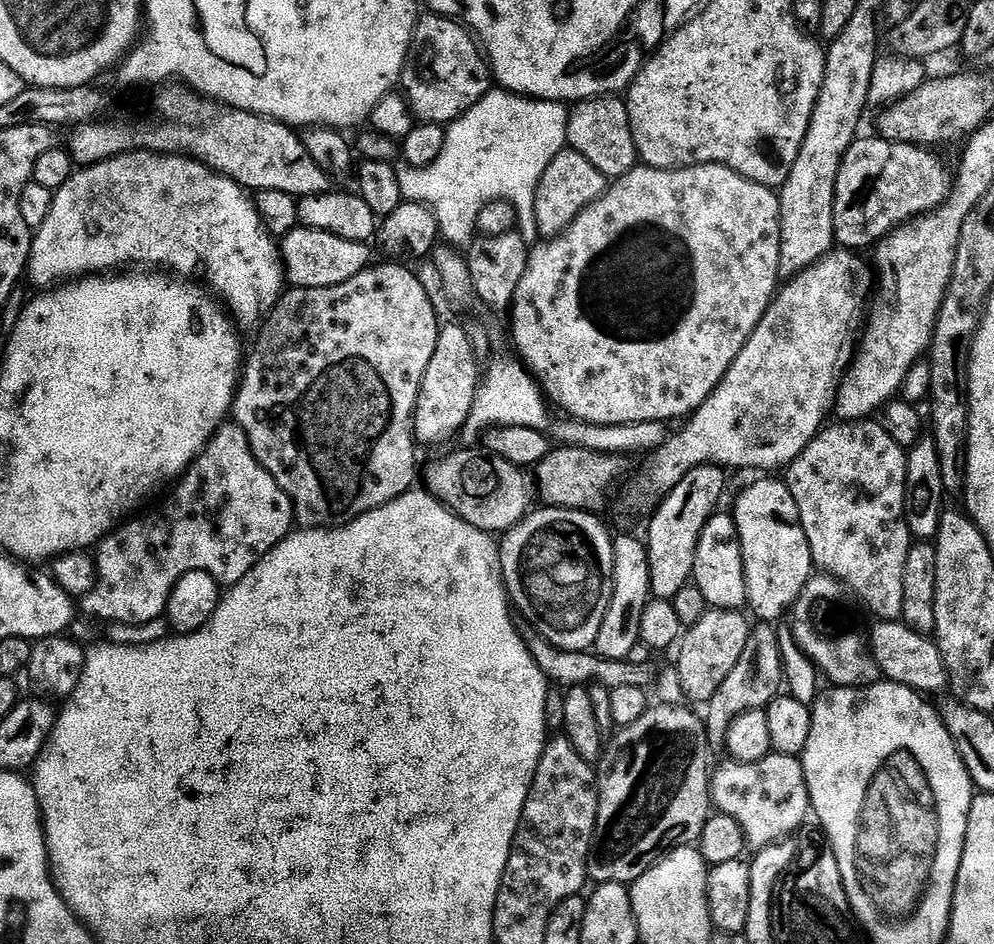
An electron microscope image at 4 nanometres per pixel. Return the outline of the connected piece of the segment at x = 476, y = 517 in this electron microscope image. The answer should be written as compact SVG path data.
M464 448L440 460L440 465L428 476L431 495L439 498L448 511L464 520L481 534L503 534L522 522L533 511L534 484L528 481L529 473L505 456L487 450Z

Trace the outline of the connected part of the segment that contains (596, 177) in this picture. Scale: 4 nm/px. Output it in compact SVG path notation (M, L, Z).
M565 147L563 152L556 155L554 162L546 166L538 182L534 198L537 229L548 238L560 235L576 221L582 210L586 210L603 192L608 191L609 183L609 177L602 175L588 159L582 158L582 154L578 154L573 148Z

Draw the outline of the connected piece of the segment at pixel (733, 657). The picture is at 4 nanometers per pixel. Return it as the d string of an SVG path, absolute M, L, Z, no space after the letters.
M709 607L705 615L683 633L678 644L680 661L676 664L676 672L680 675L680 684L685 694L693 700L693 705L704 706L714 698L727 675L742 658L742 650L746 650L752 640L753 625L748 624L749 617L744 617L742 613L735 608Z

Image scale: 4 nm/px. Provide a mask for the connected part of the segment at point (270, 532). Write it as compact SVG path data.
M235 422L221 423L220 428L212 436L212 441L200 451L199 458L186 469L183 476L175 481L174 487L176 489L165 498L164 505L161 508L154 509L145 520L129 519L127 522L121 523L115 532L111 532L109 536L104 537L99 544L95 545L96 587L91 593L83 597L82 604L84 604L86 611L93 612L98 619L117 620L120 624L148 624L151 620L158 619L159 616L161 619L168 607L172 587L176 585L178 578L182 578L182 574L205 572L214 577L222 586L239 584L240 580L246 578L250 574L250 570L256 567L257 562L263 560L265 554L272 552L274 546L281 544L293 531L294 513L290 498L284 493L282 486L278 486L278 482L274 482L274 478L260 465L258 458L252 453L252 447L246 438L246 434Z

